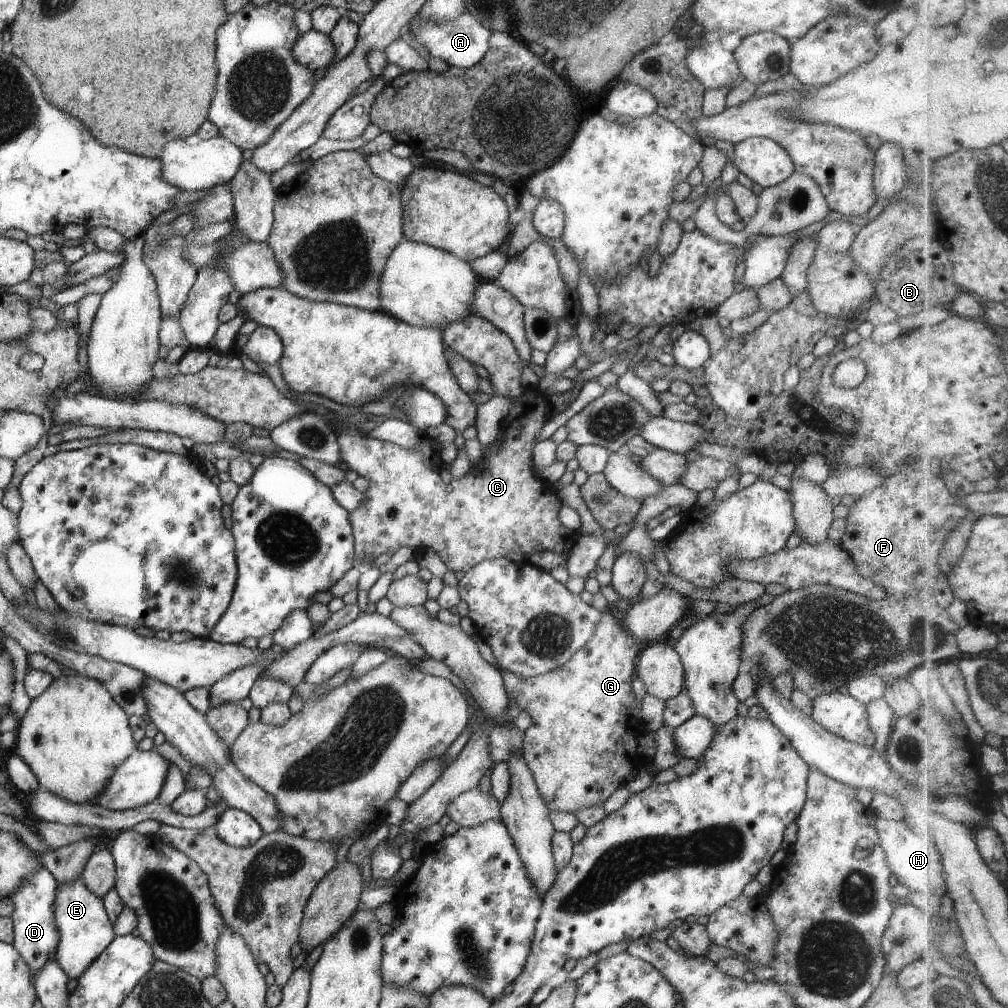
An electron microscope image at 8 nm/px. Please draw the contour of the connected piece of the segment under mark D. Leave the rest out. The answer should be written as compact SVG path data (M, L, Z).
M37 868L33 876L17 888L10 896L13 902L13 912L10 917L13 924L13 942L12 945L20 953L21 958L29 965L32 976L35 976L47 960L55 958L55 949L59 942L59 934L55 928L53 920L53 902L55 902L56 880L51 873L45 868Z

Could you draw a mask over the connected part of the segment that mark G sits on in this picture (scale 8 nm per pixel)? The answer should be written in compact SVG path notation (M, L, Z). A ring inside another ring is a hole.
M606 610L601 612L601 620L597 622L597 626L595 626L591 638L589 638L581 648L577 648L577 650L573 652L573 656L569 656L569 660L565 660L561 666L557 666L557 668L553 668L553 670L549 670L549 672L545 672L545 674L539 674L539 676L533 676L533 678L527 679L515 676L515 674L511 674L509 670L499 669L501 678L503 679L506 699L515 702L525 714L531 716L531 724L523 730L522 756L548 810L575 814L575 812L581 810L581 808L602 806L607 797L623 784L625 776L631 774L631 758L637 755L635 751L635 748L637 748L637 738L645 733L643 720L640 720L641 700L637 699L633 692L631 692L631 681L635 678L635 661L637 660L637 654L640 649L641 647L638 647L638 645L621 630L621 626L617 624L617 619L611 612Z

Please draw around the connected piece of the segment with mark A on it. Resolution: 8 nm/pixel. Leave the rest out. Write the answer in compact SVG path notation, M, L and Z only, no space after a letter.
M469 12L457 16L451 22L427 22L425 18L415 20L414 17L408 21L409 40L416 41L428 56L443 60L449 67L469 68L481 60L483 54L489 50L489 46L487 46L489 34L488 28L481 25Z

